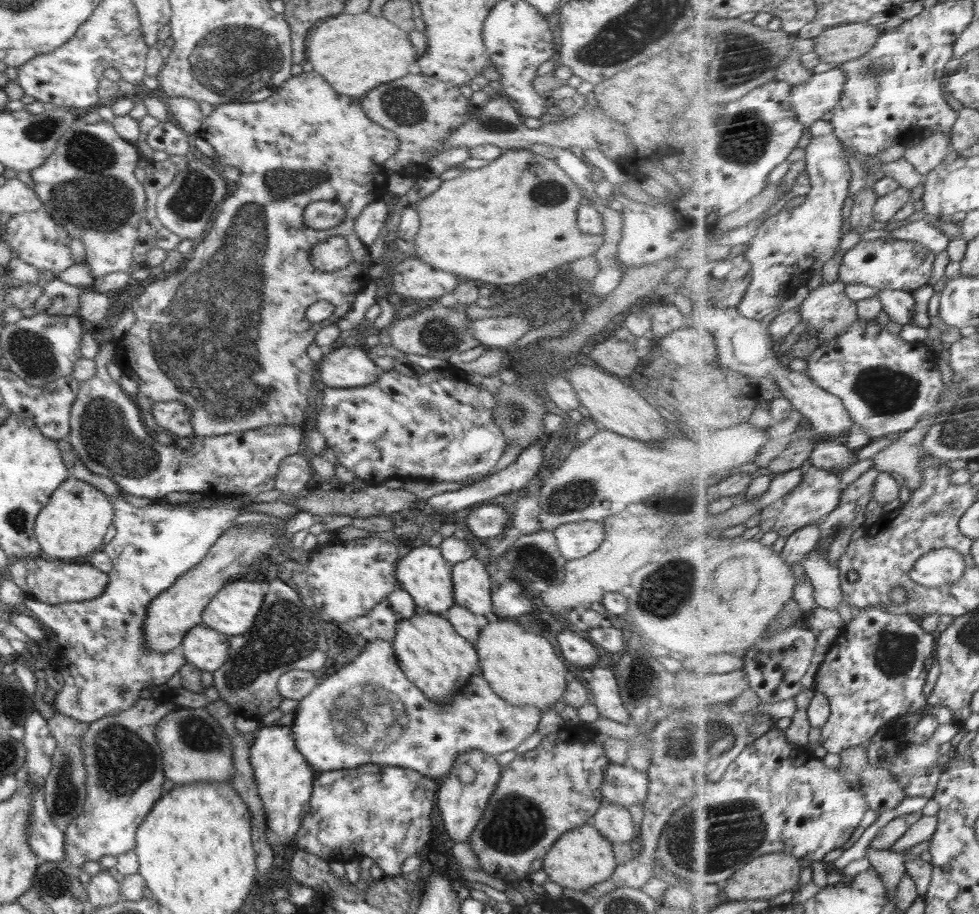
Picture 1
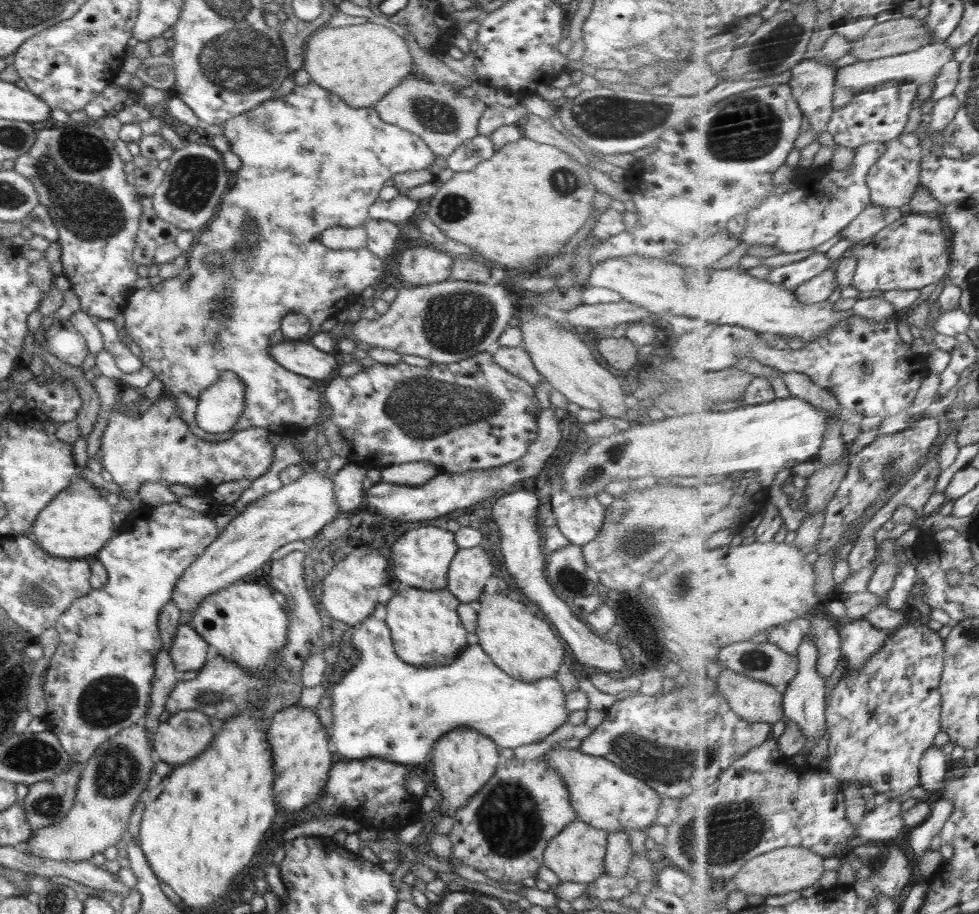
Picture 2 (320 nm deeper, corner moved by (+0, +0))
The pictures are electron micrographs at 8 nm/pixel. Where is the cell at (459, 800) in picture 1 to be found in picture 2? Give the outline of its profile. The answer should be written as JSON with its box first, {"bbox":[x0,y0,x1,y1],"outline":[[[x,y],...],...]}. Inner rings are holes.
{"bbox":[432,727,504,817],"outline":[[[458,727],[446,732],[433,744],[433,750],[432,764],[436,784],[443,796],[440,808],[444,816],[453,817],[457,808],[463,807],[492,778],[498,765],[504,761],[500,747],[491,738],[470,727]]]}

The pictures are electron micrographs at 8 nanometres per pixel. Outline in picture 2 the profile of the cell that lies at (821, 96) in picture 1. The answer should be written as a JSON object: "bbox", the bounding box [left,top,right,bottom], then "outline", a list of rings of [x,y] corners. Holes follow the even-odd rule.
{"bbox":[837,42,956,94],"outline":[[[948,42],[935,43],[915,52],[898,54],[877,60],[857,61],[839,71],[837,88],[852,88],[855,94],[863,92],[877,84],[892,82],[893,80],[910,79],[920,84],[934,82],[942,72],[944,66],[956,59],[956,49],[952,49]]]}

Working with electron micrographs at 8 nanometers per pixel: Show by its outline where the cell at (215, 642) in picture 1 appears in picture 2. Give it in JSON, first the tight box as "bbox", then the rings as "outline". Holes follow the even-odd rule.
{"bbox":[169,624,211,674],"outline":[[[180,624],[174,635],[171,647],[169,648],[169,655],[171,656],[175,670],[178,674],[186,672],[187,670],[199,671],[207,659],[211,655],[211,649],[209,644],[188,624]]]}

